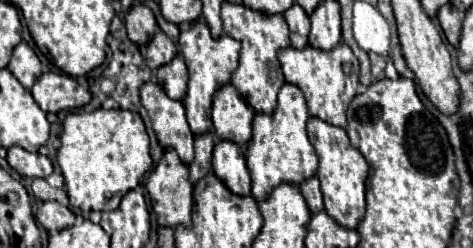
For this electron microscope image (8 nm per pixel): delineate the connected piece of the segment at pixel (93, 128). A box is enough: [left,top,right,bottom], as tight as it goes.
[57,108,151,212]

